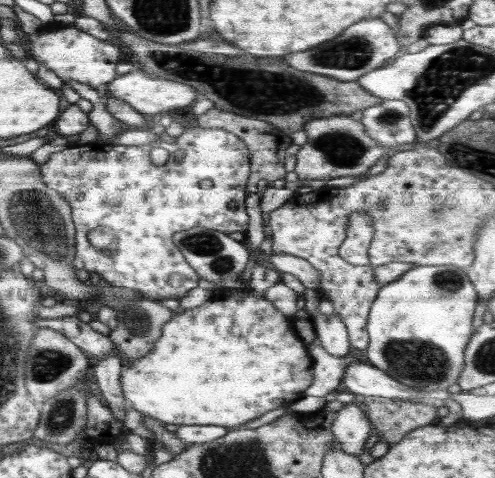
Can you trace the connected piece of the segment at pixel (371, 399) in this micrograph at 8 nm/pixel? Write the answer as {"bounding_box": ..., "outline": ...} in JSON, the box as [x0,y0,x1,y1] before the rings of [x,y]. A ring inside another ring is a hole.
{"bounding_box":[360,396,438,445],"outline":[[[360,396],[361,403],[366,410],[373,431],[379,434],[382,440],[388,440],[390,445],[400,442],[408,432],[430,425],[438,418],[436,406],[393,398],[375,396]]]}

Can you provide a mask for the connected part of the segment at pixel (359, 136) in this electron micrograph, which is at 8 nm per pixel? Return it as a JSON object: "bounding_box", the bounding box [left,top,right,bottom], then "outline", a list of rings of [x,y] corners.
{"bounding_box":[294,115,390,180],"outline":[[[334,115],[328,118],[318,118],[306,122],[303,131],[308,135],[308,142],[300,148],[296,159],[296,169],[294,172],[298,175],[298,180],[329,180],[340,177],[360,177],[366,175],[368,171],[376,164],[376,161],[390,149],[376,145],[371,140],[362,127],[362,122],[354,120],[346,115]]]}

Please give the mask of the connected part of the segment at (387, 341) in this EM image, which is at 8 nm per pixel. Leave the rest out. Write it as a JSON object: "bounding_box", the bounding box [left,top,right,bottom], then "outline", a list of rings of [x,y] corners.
{"bounding_box":[366,265,478,391],"outline":[[[414,265],[413,268],[404,272],[397,280],[380,287],[378,296],[374,299],[370,307],[366,325],[366,332],[368,332],[369,336],[369,343],[366,347],[366,360],[368,360],[371,365],[376,366],[376,368],[388,373],[388,375],[392,375],[396,381],[400,381],[400,383],[406,386],[416,389],[427,389],[428,391],[448,390],[448,386],[457,382],[463,370],[464,349],[466,349],[466,345],[468,345],[468,341],[470,341],[473,334],[474,327],[472,326],[472,318],[474,318],[474,312],[476,312],[477,302],[478,294],[476,294],[476,290],[474,290],[472,282],[467,278],[466,270],[449,266]]]}

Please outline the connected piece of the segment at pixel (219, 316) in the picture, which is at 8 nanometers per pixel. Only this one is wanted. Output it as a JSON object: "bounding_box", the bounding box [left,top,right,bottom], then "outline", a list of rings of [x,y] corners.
{"bounding_box":[120,291,314,426],"outline":[[[243,291],[240,296],[228,296],[228,298],[222,298],[222,300],[212,300],[210,298],[201,306],[186,309],[183,314],[174,315],[162,327],[162,333],[154,342],[152,351],[132,361],[128,367],[122,368],[120,384],[122,384],[122,396],[124,396],[127,408],[140,412],[144,417],[156,419],[164,424],[238,426],[262,416],[264,412],[270,412],[270,410],[280,407],[288,408],[294,401],[301,399],[305,390],[312,385],[312,379],[314,379],[312,366],[309,350],[295,332],[293,320],[284,316],[282,312],[278,312],[273,307],[272,302],[264,297],[252,295],[246,296],[246,300],[244,300]]]}

